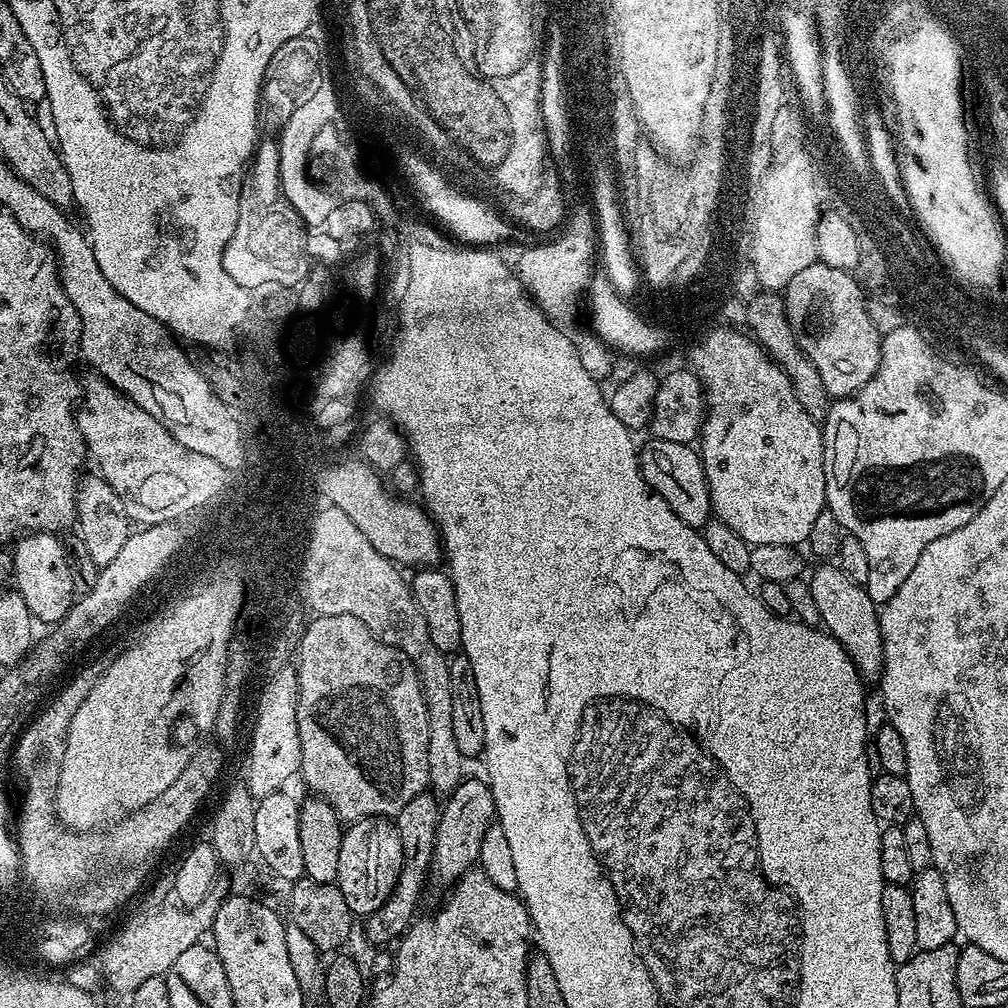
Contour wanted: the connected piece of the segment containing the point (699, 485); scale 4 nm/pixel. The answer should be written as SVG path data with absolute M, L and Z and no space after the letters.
M649 439L647 443L648 445L645 448L643 445L638 452L642 478L646 478L649 486L667 502L670 510L674 510L674 514L678 514L678 518L682 518L682 522L686 522L691 528L703 529L713 515L713 511L699 451L692 444L653 439Z

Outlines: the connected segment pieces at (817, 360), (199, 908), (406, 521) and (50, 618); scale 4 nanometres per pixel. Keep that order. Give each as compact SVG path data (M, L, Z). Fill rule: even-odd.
M811 262L806 266L806 270L790 278L790 282L782 289L782 295L788 321L796 332L800 348L810 358L810 362L818 366L818 374L822 374L826 382L829 397L853 396L859 388L866 386L866 382L870 382L870 378L874 378L880 365L882 332L868 313L870 304L866 299L866 292L861 281L851 271L834 269L821 262Z
M207 898L201 904L189 908L178 906L174 912L152 916L151 919L145 918L135 923L125 923L121 932L104 948L102 972L107 983L109 980L116 992L130 994L138 986L142 986L146 978L167 974L170 966L174 966L175 960L185 950L190 950L190 946L205 939L216 917L218 904L213 900Z
M360 465L327 468L320 474L320 488L344 508L342 514L362 530L366 542L397 566L413 564L413 569L430 568L442 560L442 541L435 521L419 503L397 502L393 495L384 496L376 477Z
M43 530L35 534L24 534L15 541L16 552L11 553L15 591L22 594L33 621L40 623L41 620L47 626L60 623L74 603L70 559L56 540L59 539L53 533Z

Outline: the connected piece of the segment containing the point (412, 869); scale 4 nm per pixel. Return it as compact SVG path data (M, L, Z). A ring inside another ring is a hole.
M425 790L410 802L406 802L406 806L402 806L402 810L394 817L398 838L402 838L402 854L404 855L402 870L398 874L398 882L394 886L390 898L386 898L384 905L376 912L369 914L363 921L362 929L365 937L373 946L388 943L391 945L393 942L399 941L417 915L417 913L415 914L416 907L420 904L424 883L429 883L430 880L434 838L436 837L436 827L440 821L441 807L441 801L431 791Z

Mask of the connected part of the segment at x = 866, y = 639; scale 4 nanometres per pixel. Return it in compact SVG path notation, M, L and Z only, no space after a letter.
M820 562L807 577L814 606L818 606L820 624L848 652L861 677L879 677L884 665L884 639L880 633L880 613L878 606L862 584L856 584L850 574L840 569L839 563Z

